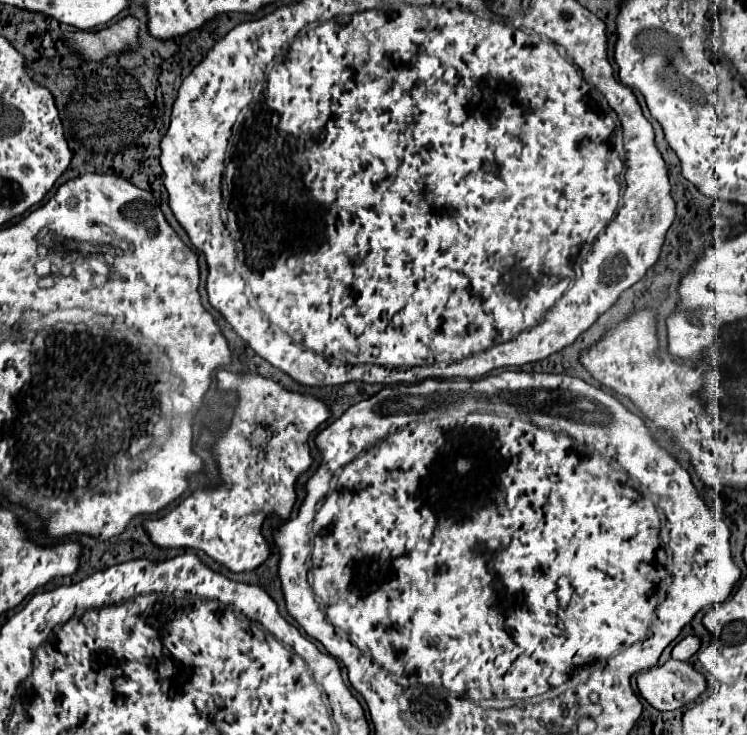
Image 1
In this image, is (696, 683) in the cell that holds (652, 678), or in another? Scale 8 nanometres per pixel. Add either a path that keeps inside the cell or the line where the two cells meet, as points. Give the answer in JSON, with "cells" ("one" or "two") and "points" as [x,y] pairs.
{"cells":"one","points":[[677,682]]}

